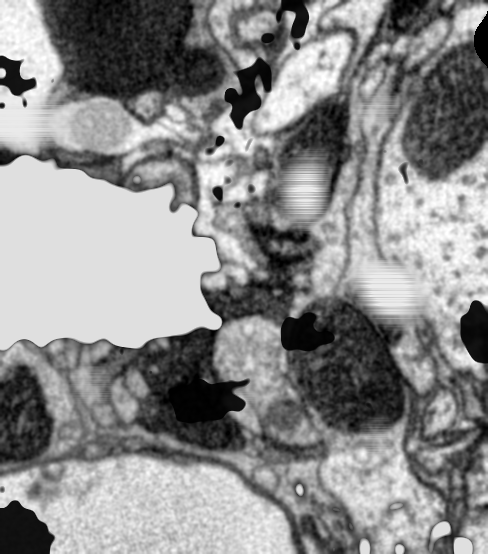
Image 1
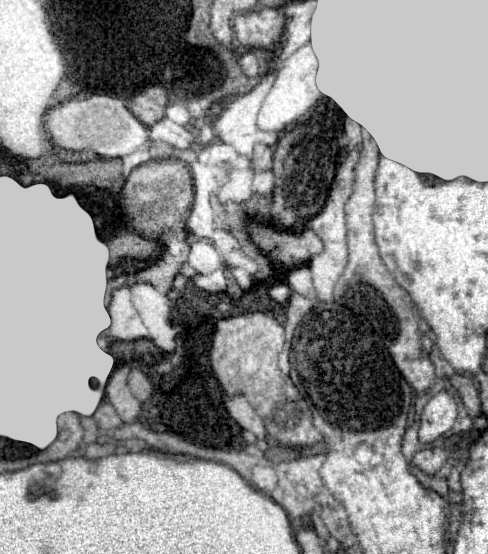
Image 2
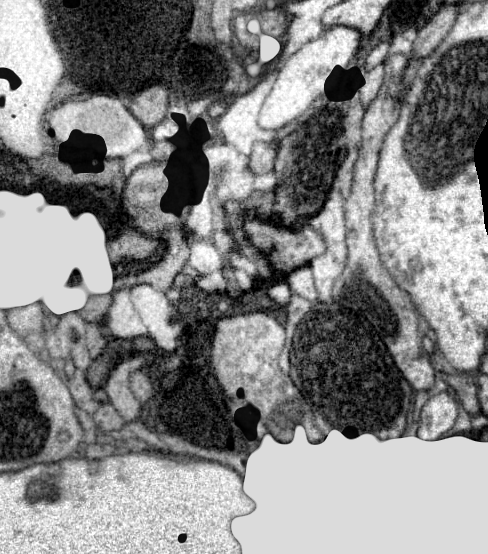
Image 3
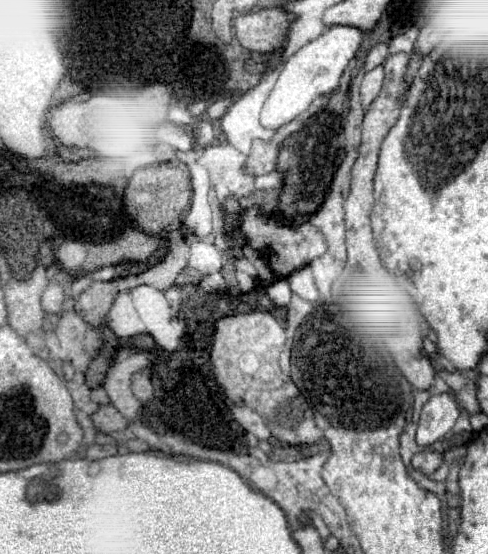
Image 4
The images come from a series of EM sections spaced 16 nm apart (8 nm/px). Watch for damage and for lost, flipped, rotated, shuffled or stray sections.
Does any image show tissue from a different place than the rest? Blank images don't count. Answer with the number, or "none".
none

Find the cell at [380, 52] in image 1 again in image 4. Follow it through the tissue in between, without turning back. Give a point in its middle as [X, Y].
[381, 51]

